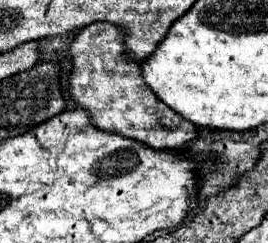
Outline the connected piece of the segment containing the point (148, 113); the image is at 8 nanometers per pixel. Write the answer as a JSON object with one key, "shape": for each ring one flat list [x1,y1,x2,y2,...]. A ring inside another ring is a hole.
{"shape":[[91,23,83,27,73,43,71,43,71,73,69,73,69,97,79,109,89,113,89,119,95,127,107,133,115,133,121,137,131,137,153,149,179,149,195,137,195,125,187,123,181,115,175,115,163,101,155,97,147,87,143,87,143,79,139,79,139,65,127,63,127,59,119,59,123,55,123,43,119,43,119,29,109,23]]}

